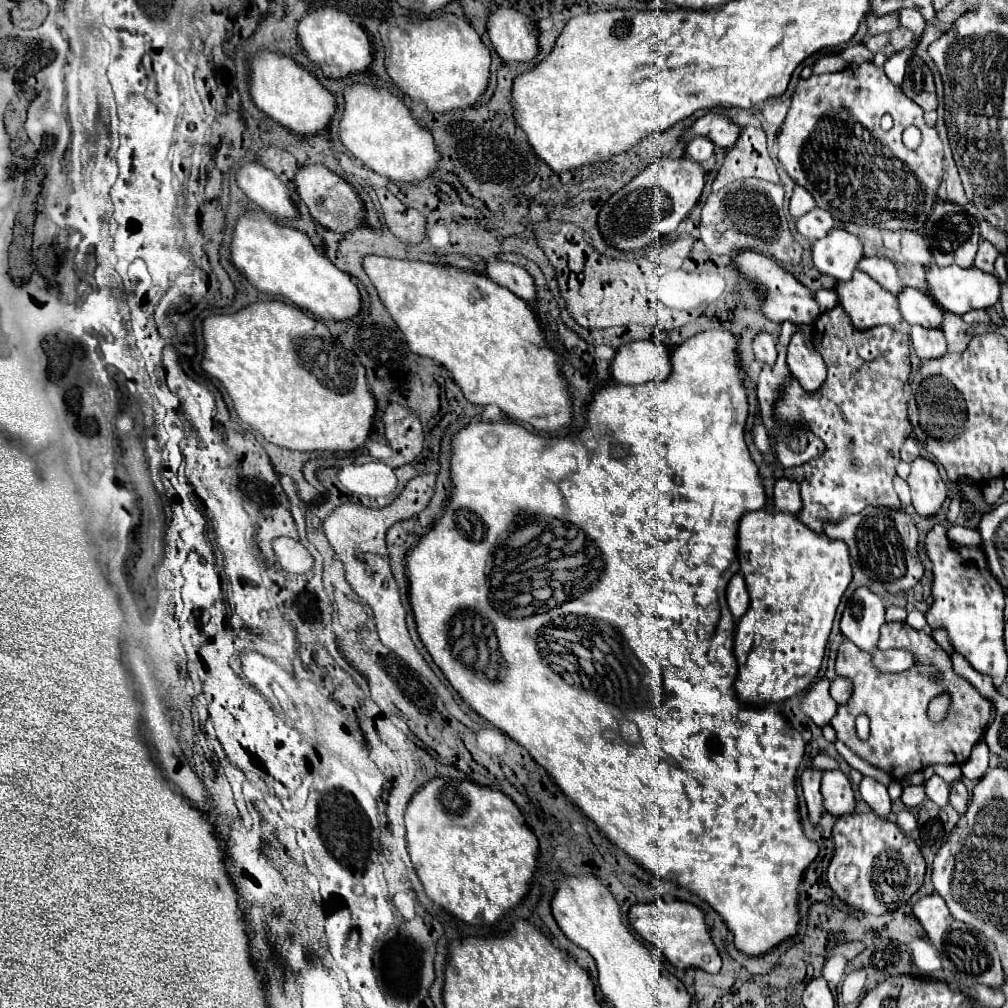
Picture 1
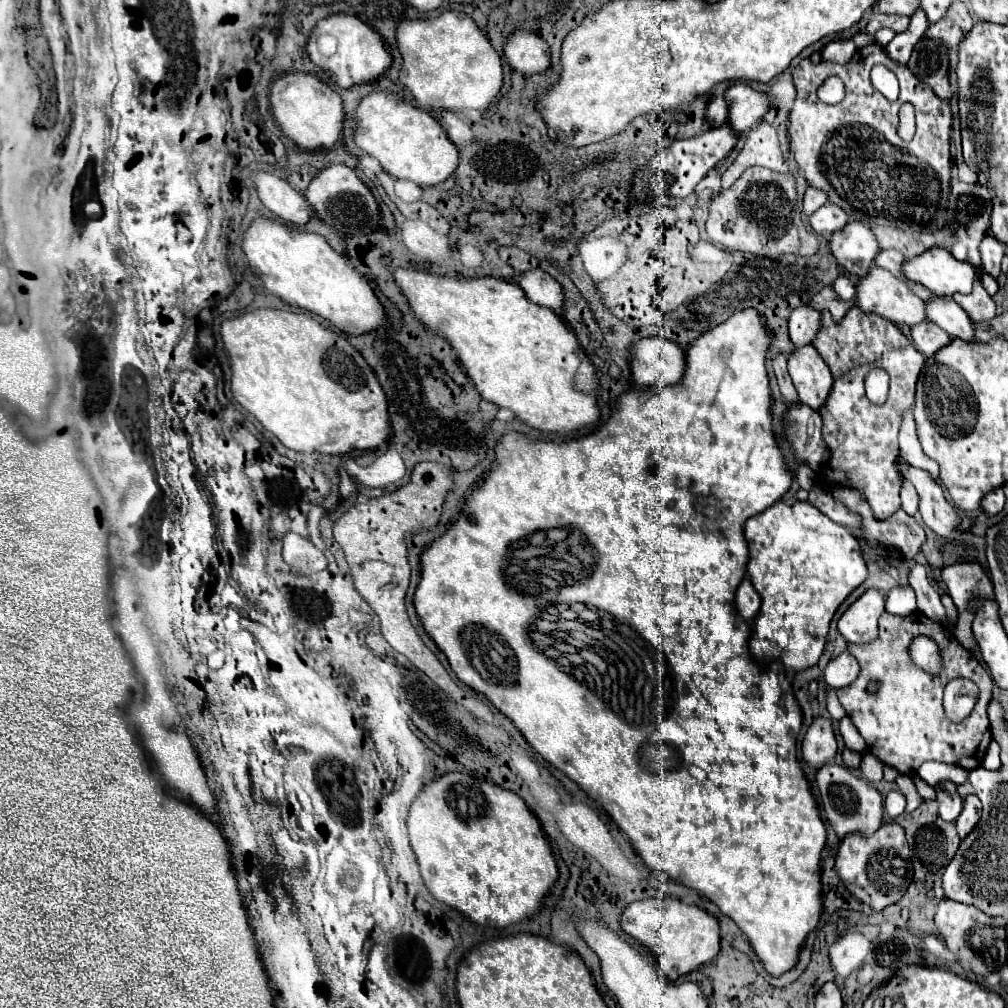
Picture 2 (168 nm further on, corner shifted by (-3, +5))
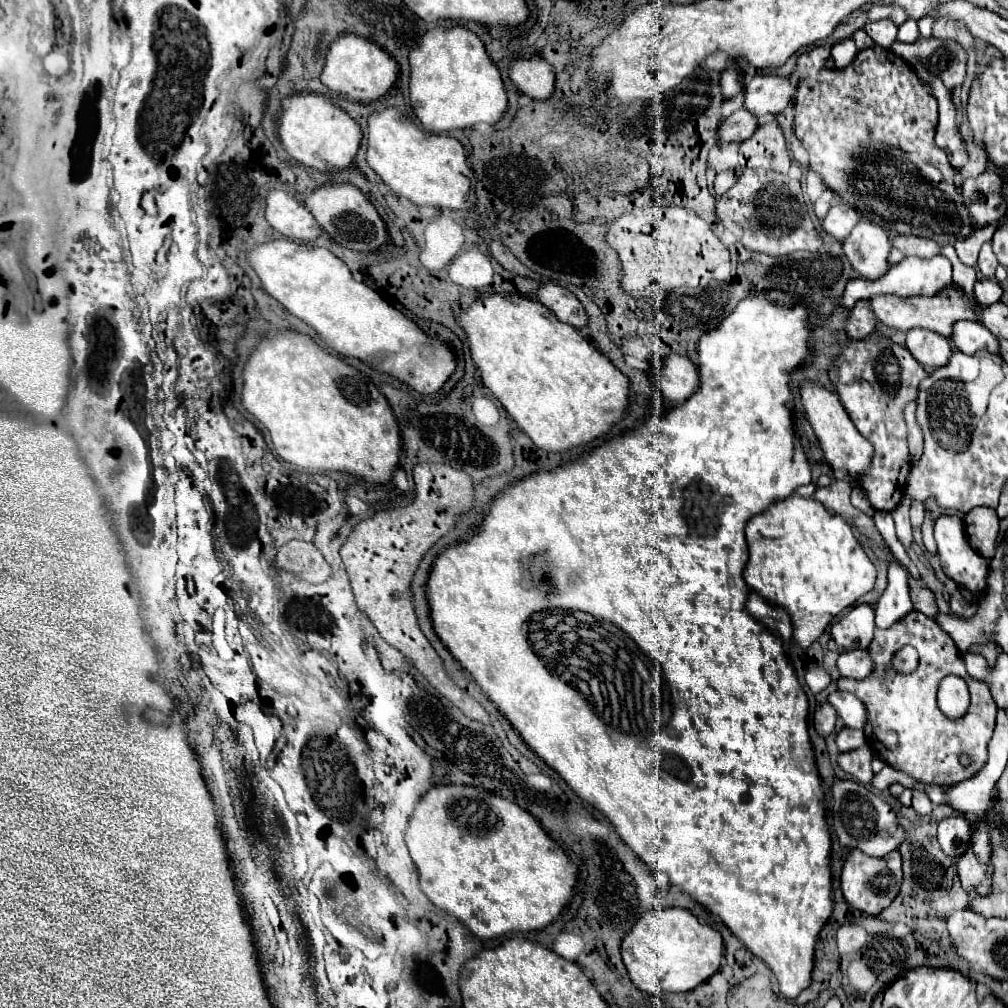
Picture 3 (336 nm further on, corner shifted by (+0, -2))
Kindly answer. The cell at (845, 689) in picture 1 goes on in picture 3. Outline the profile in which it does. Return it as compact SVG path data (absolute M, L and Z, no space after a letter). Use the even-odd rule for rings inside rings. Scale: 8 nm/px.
M863 649L855 651L843 651L837 659L837 671L841 677L847 679L865 679L873 669L873 663Z

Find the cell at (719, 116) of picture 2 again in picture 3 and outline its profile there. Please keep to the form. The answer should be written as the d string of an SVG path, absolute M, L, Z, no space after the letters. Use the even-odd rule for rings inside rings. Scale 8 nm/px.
M725 69L723 75L721 75L721 95L725 99L731 99L733 95L739 95L743 91L743 85L741 85L741 75L737 69Z

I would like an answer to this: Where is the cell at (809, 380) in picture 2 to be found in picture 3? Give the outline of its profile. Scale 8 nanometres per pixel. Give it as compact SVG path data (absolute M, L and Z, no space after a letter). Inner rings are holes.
M803 381L799 385L799 395L801 395L801 403L805 407L807 419L815 431L815 437L819 439L819 445L825 453L825 461L831 465L835 479L843 479L853 483L853 479L861 473L867 473L871 455L873 455L873 447L871 443L855 429L853 421L849 419L845 407L841 405L841 401L837 399L835 393L831 393L827 387L815 383L815 381Z

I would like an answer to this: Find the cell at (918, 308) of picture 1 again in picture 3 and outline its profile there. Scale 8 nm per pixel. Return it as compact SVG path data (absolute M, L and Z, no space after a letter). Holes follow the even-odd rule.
M957 321L953 323L951 341L955 349L959 349L965 355L975 355L977 351L985 349L989 353L997 353L997 339L989 329L981 327L977 321Z

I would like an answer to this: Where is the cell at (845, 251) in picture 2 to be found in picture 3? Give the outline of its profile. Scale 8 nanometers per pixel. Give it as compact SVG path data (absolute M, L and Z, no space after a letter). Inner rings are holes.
M869 221L857 223L851 235L843 241L845 257L849 257L849 263L859 273L859 277L865 279L877 279L887 271L889 251L891 243L887 233Z

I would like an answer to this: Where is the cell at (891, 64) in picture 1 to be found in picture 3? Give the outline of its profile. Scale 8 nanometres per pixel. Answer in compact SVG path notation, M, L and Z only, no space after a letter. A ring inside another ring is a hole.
M905 21L901 27L899 27L899 33L897 33L897 41L899 43L913 43L919 39L919 27L917 27L917 21Z

